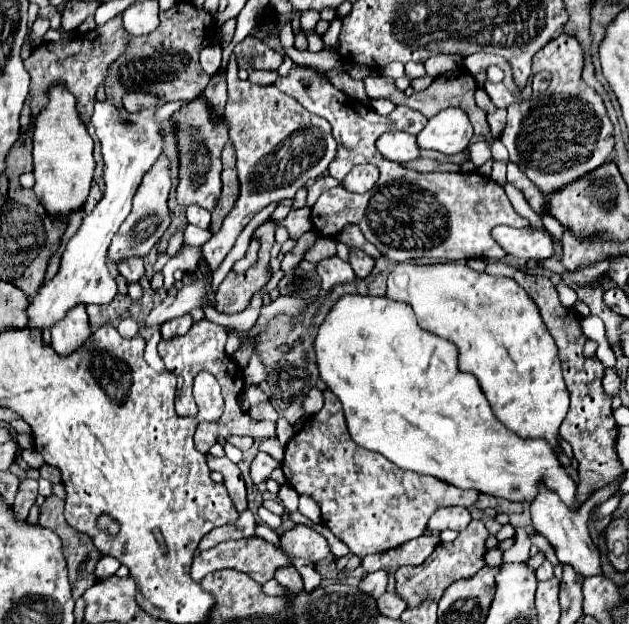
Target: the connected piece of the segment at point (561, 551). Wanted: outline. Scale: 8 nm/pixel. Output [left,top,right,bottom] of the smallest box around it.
[530,486,602,576]

